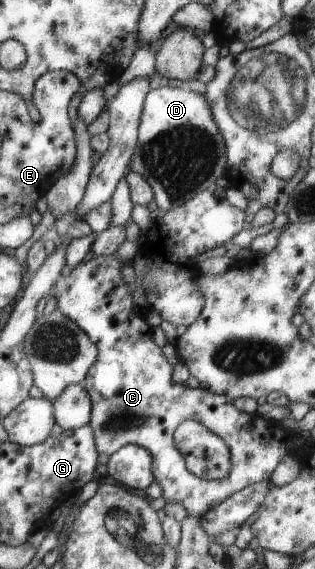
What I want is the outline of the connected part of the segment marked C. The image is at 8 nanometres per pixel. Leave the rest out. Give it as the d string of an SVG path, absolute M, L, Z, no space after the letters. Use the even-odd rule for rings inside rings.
M117 253L111 256L89 256L71 270L67 277L59 277L57 282L49 288L48 296L57 300L57 310L72 318L73 322L79 325L81 330L87 333L93 344L97 346L98 357L95 364L91 366L85 377L85 390L91 397L93 408L91 410L90 425L95 436L95 446L99 454L111 456L119 448L128 444L134 444L145 448L153 458L152 471L155 482L163 490L162 498L165 501L181 504L189 516L203 518L205 512L209 512L213 506L227 500L231 494L239 492L242 488L261 480L269 480L272 472L277 468L283 456L294 454L296 451L295 434L284 428L280 421L265 419L257 412L247 414L237 410L233 401L221 394L211 394L203 388L190 388L186 382L173 382L173 366L153 342L153 331L146 321L145 308L133 304L131 286L123 278L123 266L131 264L118 256ZM200 418L205 420L208 429L216 434L229 446L231 451L231 470L229 476L223 479L206 479L195 476L186 467L185 458L174 440L175 430L183 420Z

